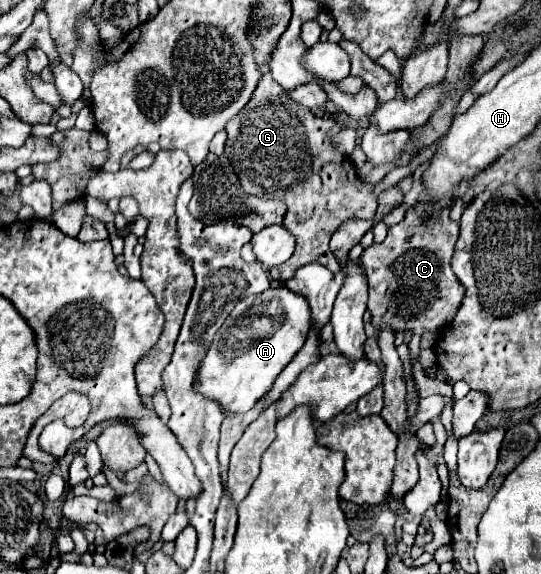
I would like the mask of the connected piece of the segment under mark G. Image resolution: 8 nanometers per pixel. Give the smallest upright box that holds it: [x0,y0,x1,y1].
[225,73,377,283]

